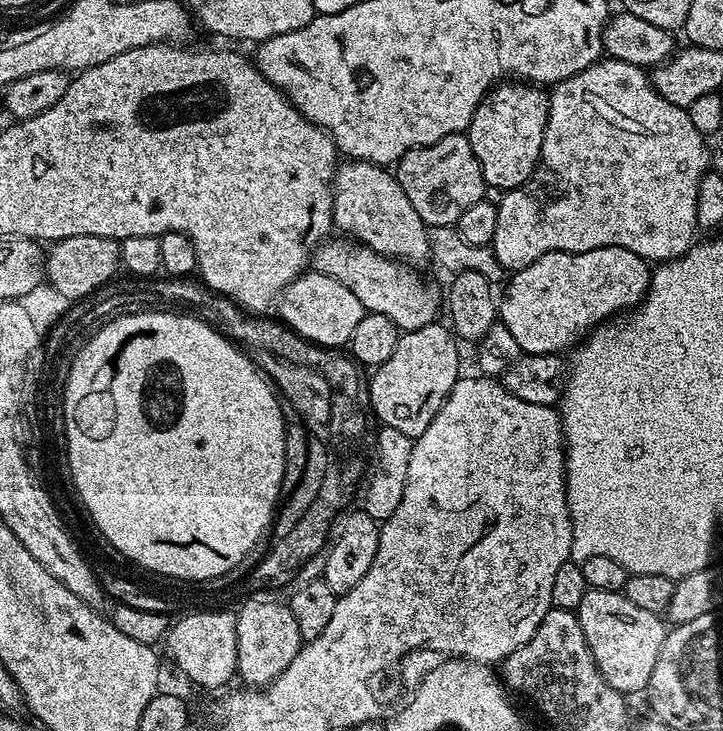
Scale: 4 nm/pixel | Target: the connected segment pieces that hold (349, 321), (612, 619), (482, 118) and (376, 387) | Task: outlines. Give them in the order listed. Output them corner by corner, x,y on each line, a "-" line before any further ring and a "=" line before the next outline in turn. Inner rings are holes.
311,270
305,271
303,276
286,285
278,297
279,308
279,319
293,332
312,341
313,344
333,350
347,345
365,314
362,302
358,302
357,296
350,294
350,290
342,286
342,282
=
593,588
588,589
586,598
582,598
574,611
580,619
582,634
586,634
586,646
590,646
590,654
594,654
594,662
602,678
606,678
606,682
610,682
610,686
619,692
643,693
650,682
650,674
654,674
658,650
662,650
666,635
665,621
650,614
650,610
634,606
634,602
630,602
630,598
626,598
623,592
=
501,82
491,92
484,94
482,102
478,102
478,110
474,110
474,118
470,118
466,135
470,150
474,150
474,158
478,158
478,166
482,166
485,185
498,187
501,192
506,193
525,184
534,174
542,154
542,138
546,134
548,97
549,93
535,84
=
443,323
427,324
413,332
403,333
398,346
394,346
394,354
390,354
390,358
386,358
386,362
382,362
371,373
372,380
370,376
366,384
368,403
374,416
376,411
377,418
381,420
379,423
383,427
402,430
402,434
413,438
420,436
422,430
426,430
426,426
434,422
434,414
438,414
438,410
444,405
444,399
448,397
457,380
461,379
460,352
456,349
458,340
451,327

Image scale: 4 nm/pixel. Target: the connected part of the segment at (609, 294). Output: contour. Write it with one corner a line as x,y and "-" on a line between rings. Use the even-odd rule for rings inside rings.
602,246
598,250
586,250
585,252
547,252
546,254
542,254
542,258
538,258
538,262
534,262
522,270
511,273
510,279
512,281
504,288
504,296
502,292
498,300
499,323
504,324
506,330
510,330
510,334
514,334
521,353
550,354
554,352
564,354
569,350
575,349
587,337
588,333
593,331
597,326
636,308
640,301
648,294
648,284
652,280
652,272
650,271
649,261
643,260
638,254
634,254
634,250
626,250
622,246

